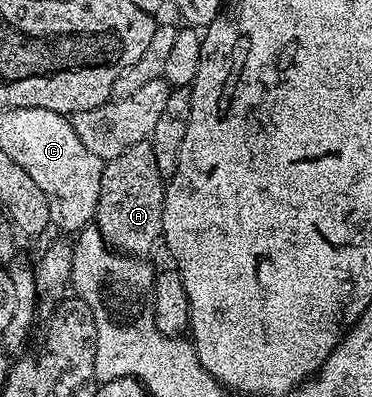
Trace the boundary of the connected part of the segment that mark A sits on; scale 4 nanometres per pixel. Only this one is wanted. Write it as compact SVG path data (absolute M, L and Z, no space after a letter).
M147 140L129 146L125 154L106 161L101 174L101 198L93 221L112 249L142 257L163 235L163 193L165 177L157 166L153 146Z

